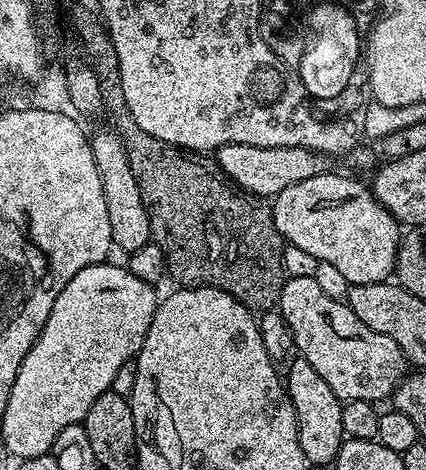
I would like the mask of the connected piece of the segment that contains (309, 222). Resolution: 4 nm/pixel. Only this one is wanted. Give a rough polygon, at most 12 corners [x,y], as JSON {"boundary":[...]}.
{"boundary":[[323,174],[273,197],[276,230],[350,285],[389,281],[403,238]]}

